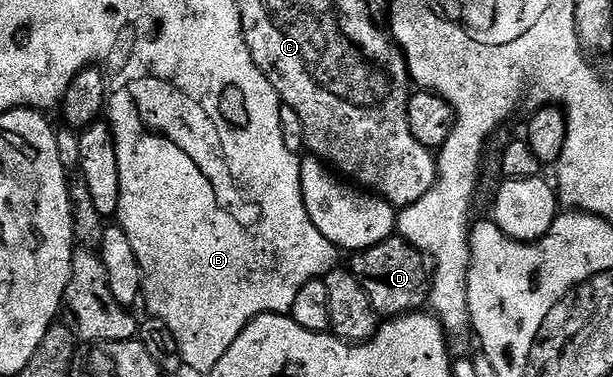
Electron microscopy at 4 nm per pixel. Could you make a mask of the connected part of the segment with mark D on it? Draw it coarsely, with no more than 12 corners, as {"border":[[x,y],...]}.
{"border":[[387,237],[351,254],[381,318],[423,310],[430,265],[412,242]]}

